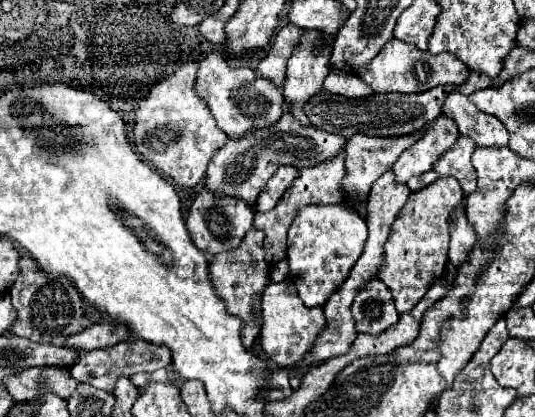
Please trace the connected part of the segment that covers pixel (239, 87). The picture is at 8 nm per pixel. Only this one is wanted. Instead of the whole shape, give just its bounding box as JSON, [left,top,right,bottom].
[196,52,284,136]

